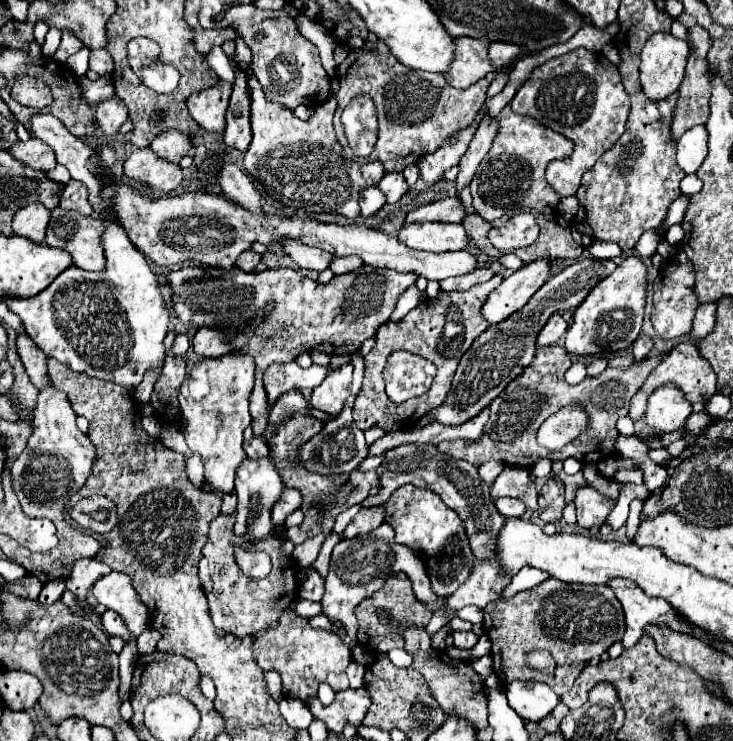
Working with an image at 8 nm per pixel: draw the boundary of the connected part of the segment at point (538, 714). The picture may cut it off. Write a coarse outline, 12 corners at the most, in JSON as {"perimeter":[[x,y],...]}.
{"perimeter":[[514,681],[510,707],[540,723],[558,705],[546,683]]}

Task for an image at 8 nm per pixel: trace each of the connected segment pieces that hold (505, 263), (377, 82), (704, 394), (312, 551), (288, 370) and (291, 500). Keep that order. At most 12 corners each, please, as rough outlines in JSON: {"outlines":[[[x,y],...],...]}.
{"outlines":[[[512,253],[500,255],[502,267],[518,271],[524,263]],[[364,43],[336,67],[334,130],[366,93],[380,133],[370,157],[386,173],[472,125],[488,79],[450,87]],[[678,343],[632,397],[628,417],[646,413],[648,397],[676,385],[690,403],[716,393],[716,375],[698,345]],[[326,535],[294,547],[292,557],[298,567],[306,569],[318,557],[318,547]],[[272,363],[264,371],[268,409],[282,393],[322,383],[328,369]],[[286,489],[272,507],[276,527],[302,507],[298,489]]]}

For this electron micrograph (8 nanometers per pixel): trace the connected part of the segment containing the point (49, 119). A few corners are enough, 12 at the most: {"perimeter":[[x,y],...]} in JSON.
{"perimeter":[[52,115],[30,117],[30,135],[50,145],[72,179],[86,183],[94,217],[108,203],[86,169],[92,149]]}

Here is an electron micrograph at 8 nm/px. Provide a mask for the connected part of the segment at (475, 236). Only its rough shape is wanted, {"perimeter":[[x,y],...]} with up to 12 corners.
{"perimeter":[[478,215],[462,221],[470,241],[490,255],[486,223]]}

